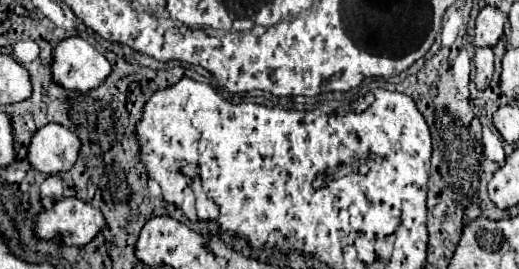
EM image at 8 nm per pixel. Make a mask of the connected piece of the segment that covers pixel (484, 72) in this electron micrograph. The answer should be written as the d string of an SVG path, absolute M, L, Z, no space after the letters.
M488 46L476 48L474 66L476 66L476 76L474 76L476 88L484 90L490 84L490 78L492 78L492 72L494 72L494 52L492 52L492 48L488 48Z

